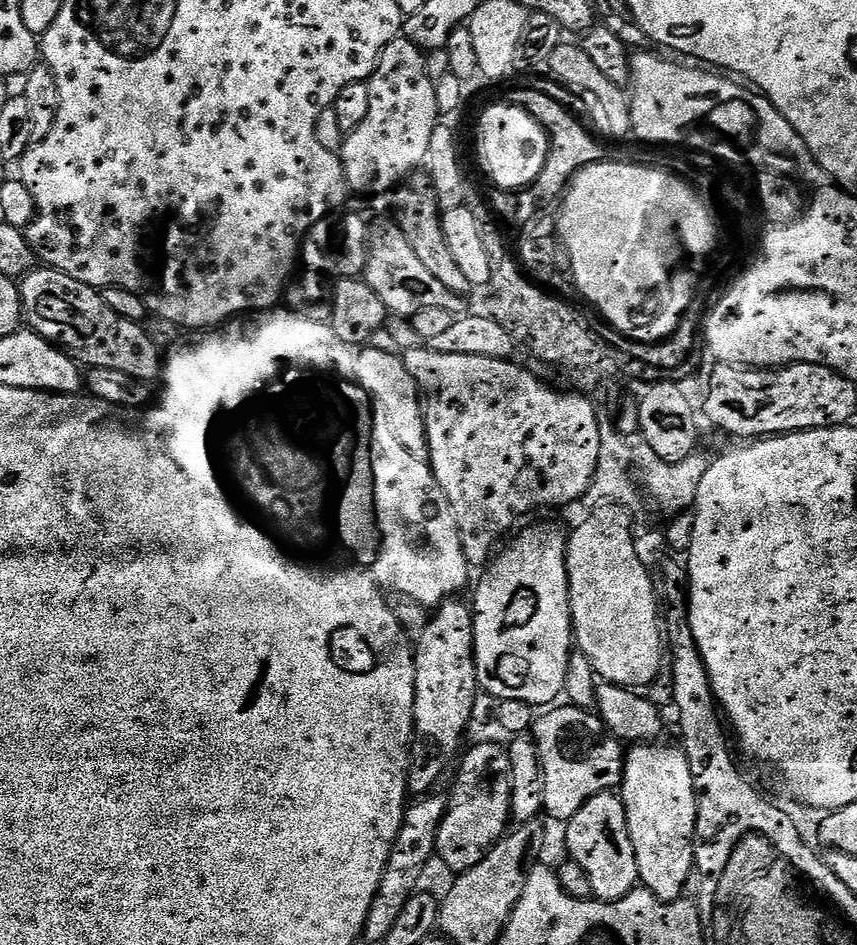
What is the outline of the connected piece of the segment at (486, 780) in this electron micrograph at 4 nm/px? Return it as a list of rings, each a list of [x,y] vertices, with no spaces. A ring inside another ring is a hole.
[[[476,744],[468,753],[459,757],[460,773],[456,776],[456,785],[448,796],[448,809],[438,826],[435,855],[452,871],[459,874],[478,866],[482,858],[500,840],[503,840],[512,820],[512,759],[508,757],[507,747],[496,744]]]

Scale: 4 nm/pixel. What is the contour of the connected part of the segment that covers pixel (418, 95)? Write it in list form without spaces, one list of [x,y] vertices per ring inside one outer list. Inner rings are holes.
[[[401,34],[395,36],[386,47],[382,50],[382,54],[378,58],[376,63],[376,69],[373,70],[372,75],[368,77],[366,83],[368,89],[370,90],[370,106],[366,113],[366,118],[363,119],[361,124],[356,127],[353,132],[347,133],[344,138],[344,144],[339,150],[339,158],[344,167],[344,177],[348,183],[349,189],[353,193],[365,192],[368,196],[376,196],[379,192],[391,193],[393,189],[397,187],[402,181],[405,181],[416,169],[414,169],[418,164],[423,165],[428,159],[428,147],[430,146],[430,134],[434,134],[436,125],[441,119],[442,113],[440,107],[438,106],[438,98],[436,97],[436,81],[430,78],[430,74],[426,70],[426,62],[424,61],[425,53],[420,52],[420,48],[412,40],[407,40],[407,35]]]

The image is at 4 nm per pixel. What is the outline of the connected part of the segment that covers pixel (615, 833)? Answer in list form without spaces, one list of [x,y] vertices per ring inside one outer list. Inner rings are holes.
[[[615,791],[603,792],[594,798],[590,798],[566,822],[568,828],[564,832],[564,840],[568,843],[568,852],[571,859],[590,878],[592,896],[597,900],[611,902],[620,900],[632,889],[637,887],[640,879],[638,862],[634,854],[634,842],[630,842],[630,830],[628,819],[624,809],[624,801]]]

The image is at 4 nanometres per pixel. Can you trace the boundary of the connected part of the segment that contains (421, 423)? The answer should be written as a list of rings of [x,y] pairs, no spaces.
[[[371,346],[359,349],[356,361],[358,370],[356,378],[366,391],[371,393],[373,400],[387,410],[392,425],[400,431],[400,441],[410,454],[421,458],[429,455],[428,430],[426,427],[426,412],[422,407],[422,393],[416,387],[410,370],[406,370],[403,359],[397,353],[378,350]]]

